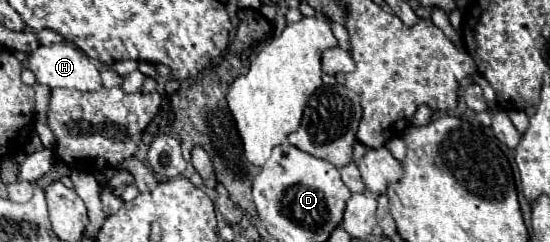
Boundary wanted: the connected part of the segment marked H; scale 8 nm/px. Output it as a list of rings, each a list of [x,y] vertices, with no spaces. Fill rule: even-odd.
[[[71,44],[39,46],[29,56],[29,70],[39,84],[51,88],[75,88],[81,92],[103,88],[95,64]]]

